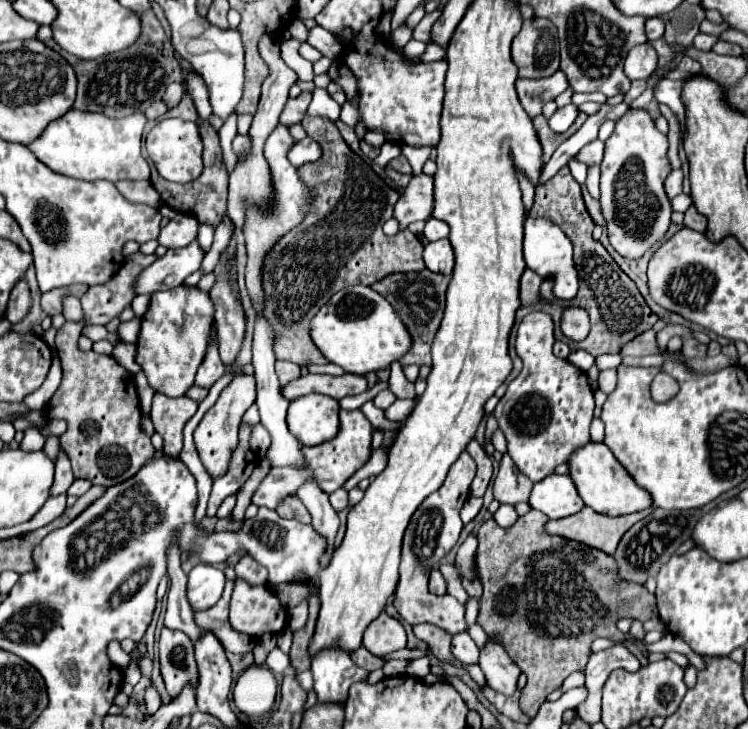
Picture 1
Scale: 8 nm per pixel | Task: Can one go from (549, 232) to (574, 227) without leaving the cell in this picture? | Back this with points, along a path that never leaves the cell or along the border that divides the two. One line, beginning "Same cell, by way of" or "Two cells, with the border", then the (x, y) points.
Two cells, with the border (530, 216), (552, 221), (571, 240), (574, 249), (573, 261), (578, 273), (579, 290), (576, 297), (562, 300), (554, 296), (554, 278), (541, 279)

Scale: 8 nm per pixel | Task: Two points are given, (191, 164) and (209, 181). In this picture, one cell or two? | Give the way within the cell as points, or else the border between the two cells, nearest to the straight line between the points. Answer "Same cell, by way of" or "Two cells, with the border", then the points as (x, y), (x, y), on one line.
Two cells, with the border (155, 165), (163, 179), (178, 184), (185, 184), (198, 179), (204, 169), (204, 143), (200, 134), (199, 122)

